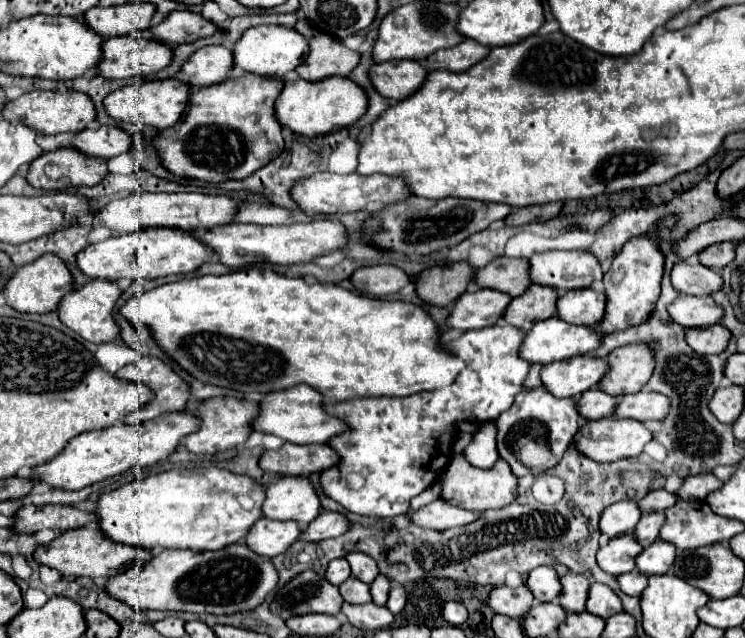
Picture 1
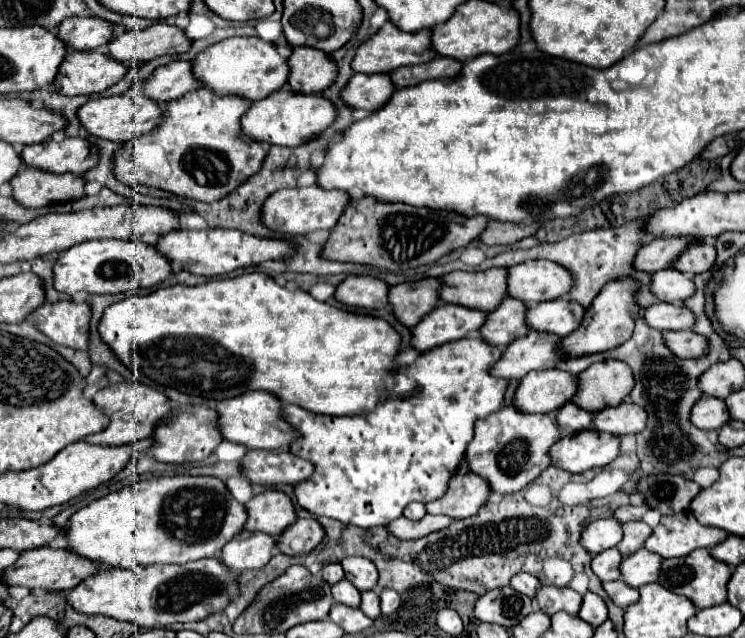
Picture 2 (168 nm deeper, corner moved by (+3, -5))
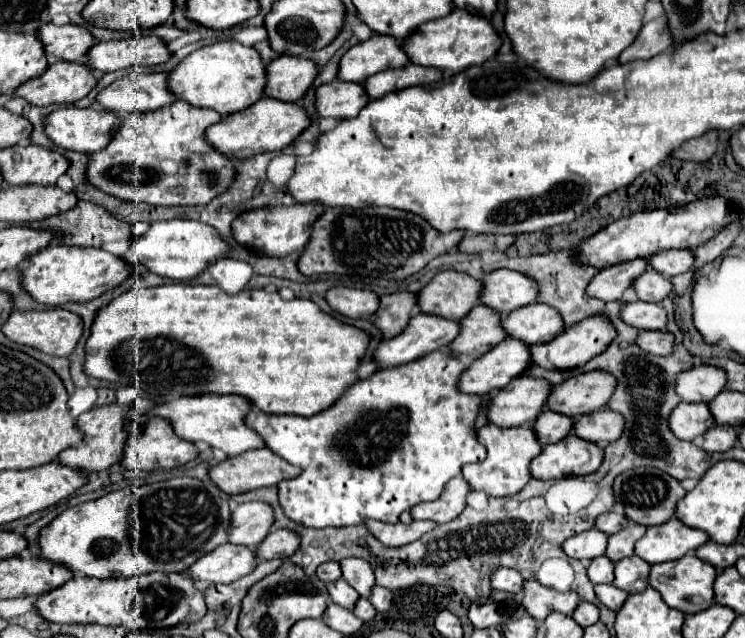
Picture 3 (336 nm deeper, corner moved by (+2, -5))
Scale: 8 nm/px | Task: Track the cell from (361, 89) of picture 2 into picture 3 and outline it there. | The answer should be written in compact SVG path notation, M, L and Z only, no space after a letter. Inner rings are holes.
M333 80L329 84L321 84L315 90L315 110L319 118L355 118L359 110L369 102L361 84Z

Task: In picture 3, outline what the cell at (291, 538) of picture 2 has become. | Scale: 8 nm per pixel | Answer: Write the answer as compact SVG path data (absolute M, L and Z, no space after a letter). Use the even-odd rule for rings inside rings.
M271 530L267 538L255 548L255 554L259 560L271 560L271 558L289 558L295 554L299 546L299 536L291 530Z

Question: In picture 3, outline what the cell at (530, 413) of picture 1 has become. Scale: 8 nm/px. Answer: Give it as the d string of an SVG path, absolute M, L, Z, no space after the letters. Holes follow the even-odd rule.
M483 426L477 432L477 440L487 448L487 458L479 464L463 466L463 478L475 492L485 492L487 496L513 496L517 494L529 480L529 462L541 452L541 444L535 438L531 426L517 428L499 428L499 426Z

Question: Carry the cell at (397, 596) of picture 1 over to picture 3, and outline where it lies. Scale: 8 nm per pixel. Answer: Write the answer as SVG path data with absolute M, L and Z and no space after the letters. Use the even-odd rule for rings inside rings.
M381 586L371 588L369 600L371 600L371 604L375 606L377 612L387 612L391 608L391 598L393 598L393 594L387 588L381 588Z

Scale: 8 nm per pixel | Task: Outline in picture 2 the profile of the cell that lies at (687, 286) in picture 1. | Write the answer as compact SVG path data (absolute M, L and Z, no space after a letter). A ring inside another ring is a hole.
M666 268L654 274L652 292L662 302L682 304L686 298L690 298L696 292L696 286L690 274L684 274L676 268Z

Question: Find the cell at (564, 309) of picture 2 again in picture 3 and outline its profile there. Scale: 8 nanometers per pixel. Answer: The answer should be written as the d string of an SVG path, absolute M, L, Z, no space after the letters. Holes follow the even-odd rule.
M537 302L505 314L501 318L501 326L509 338L521 340L527 346L551 342L551 338L557 338L565 330L563 322L559 322L559 314L555 314L555 308Z

